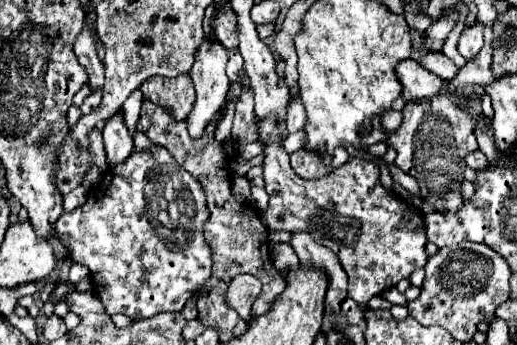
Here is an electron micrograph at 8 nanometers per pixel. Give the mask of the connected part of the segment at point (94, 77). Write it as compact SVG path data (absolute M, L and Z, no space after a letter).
M83 27L83 31L79 33L77 41L75 41L75 55L79 59L79 63L87 69L89 73L89 87L91 91L99 91L103 89L103 63L97 57L97 49L95 49L95 41L89 33L87 27Z

